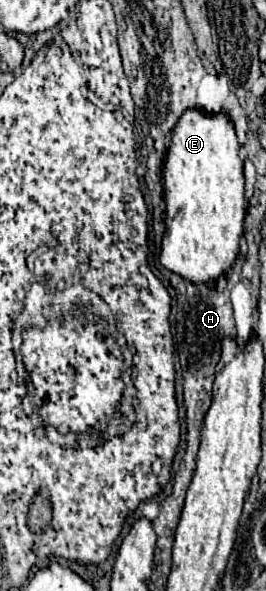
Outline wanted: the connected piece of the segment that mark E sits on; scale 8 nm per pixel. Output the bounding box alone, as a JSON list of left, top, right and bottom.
[160,110,244,284]

